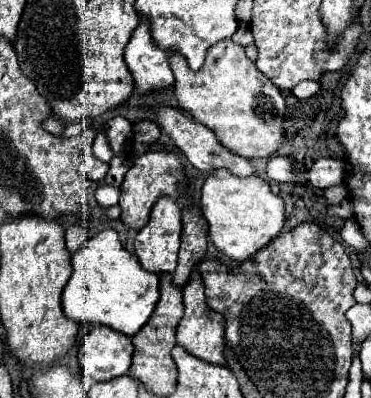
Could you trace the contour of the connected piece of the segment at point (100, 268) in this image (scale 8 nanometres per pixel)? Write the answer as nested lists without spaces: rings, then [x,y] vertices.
[[[105,229],[89,239],[73,255],[71,265],[73,275],[61,297],[65,317],[79,323],[105,325],[127,337],[133,337],[147,323],[159,301],[159,275],[141,269],[137,257],[121,245],[115,229]]]

